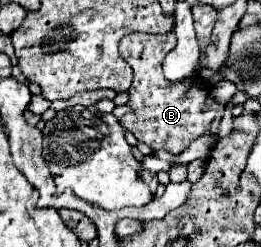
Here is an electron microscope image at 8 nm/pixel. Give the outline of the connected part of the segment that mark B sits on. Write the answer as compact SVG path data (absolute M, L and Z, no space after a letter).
M129 33L121 39L119 53L135 73L133 85L127 91L129 93L127 105L133 111L121 117L121 125L151 149L155 151L165 149L173 155L179 155L191 145L191 141L201 137L217 117L223 115L223 103L211 97L209 83L201 75L195 75L179 83L171 83L163 77L161 61L173 49L175 49L175 33L165 35Z

